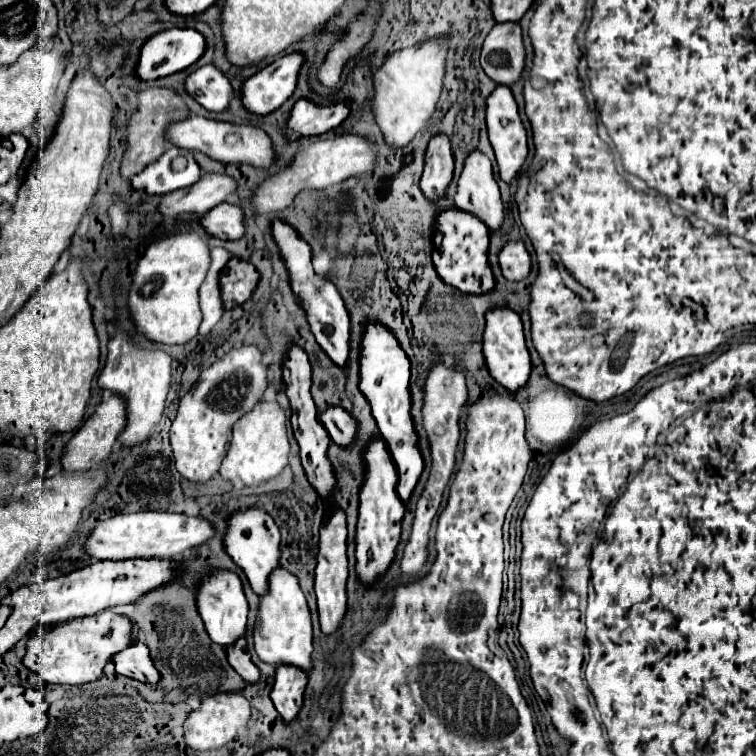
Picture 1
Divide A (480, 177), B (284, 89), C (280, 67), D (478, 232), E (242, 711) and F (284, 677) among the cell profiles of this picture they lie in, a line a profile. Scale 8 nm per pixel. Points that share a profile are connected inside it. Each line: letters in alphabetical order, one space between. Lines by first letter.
A
B C
D
E
F

